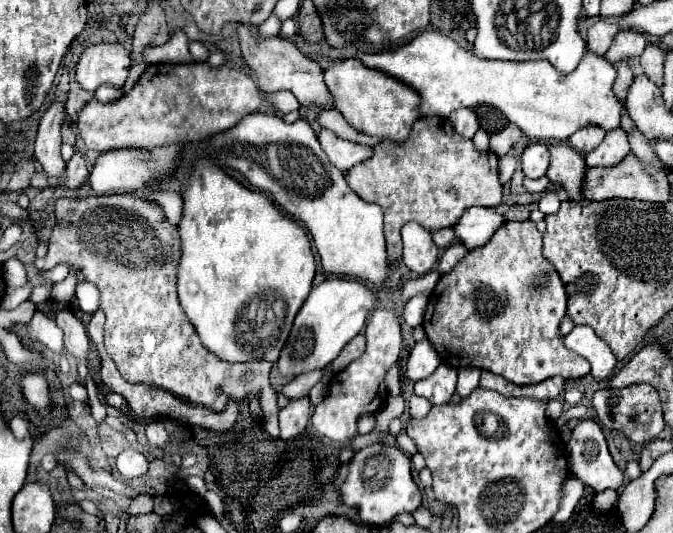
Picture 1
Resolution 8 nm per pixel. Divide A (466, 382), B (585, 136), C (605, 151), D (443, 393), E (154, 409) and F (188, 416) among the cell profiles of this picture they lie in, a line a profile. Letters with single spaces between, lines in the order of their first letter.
A
B
C
D
E F

